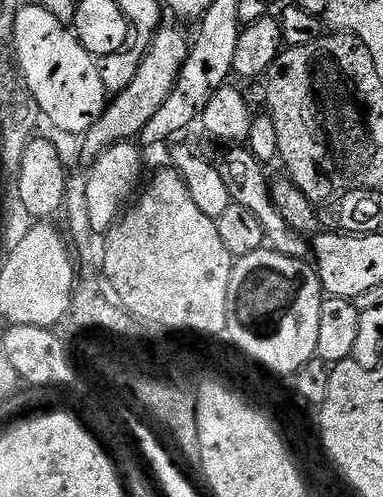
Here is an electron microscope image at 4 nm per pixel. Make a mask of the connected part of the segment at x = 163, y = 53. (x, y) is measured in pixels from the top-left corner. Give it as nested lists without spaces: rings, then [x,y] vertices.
[[[167,26],[159,29],[152,38],[145,57],[138,64],[138,71],[135,72],[131,84],[128,84],[127,88],[118,94],[112,95],[111,101],[104,107],[101,117],[83,135],[87,159],[93,160],[98,154],[104,153],[109,146],[113,146],[117,142],[136,139],[140,135],[141,129],[147,124],[147,120],[151,120],[151,116],[155,116],[155,112],[165,103],[175,84],[177,74],[181,71],[181,66],[187,60],[191,45],[187,34],[185,38],[183,31],[176,30],[173,26]]]

